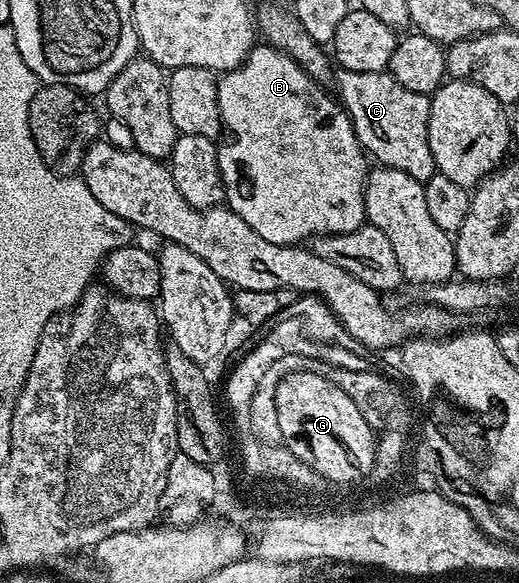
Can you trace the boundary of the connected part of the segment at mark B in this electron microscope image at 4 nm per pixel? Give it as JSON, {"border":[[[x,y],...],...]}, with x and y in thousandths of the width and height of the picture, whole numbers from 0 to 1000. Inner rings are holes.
{"border":[[[493,75],[480,89],[474,103],[457,118],[439,120],[422,134],[424,208],[434,218],[435,228],[437,223],[445,228],[445,238],[422,250],[422,286],[430,304],[434,346],[443,360],[464,370],[464,377],[472,377],[472,384],[480,384],[480,391],[487,391],[487,398],[511,405],[511,412],[518,412],[526,419],[566,422],[590,417],[593,412],[624,401],[680,398],[688,389],[701,386],[707,372],[699,322],[707,317],[707,300],[711,297],[709,266],[688,240],[684,221],[669,190],[640,163],[638,170],[622,154],[628,153],[617,142],[605,141],[568,99],[563,99],[545,86],[536,86],[530,79],[513,75]]]}

